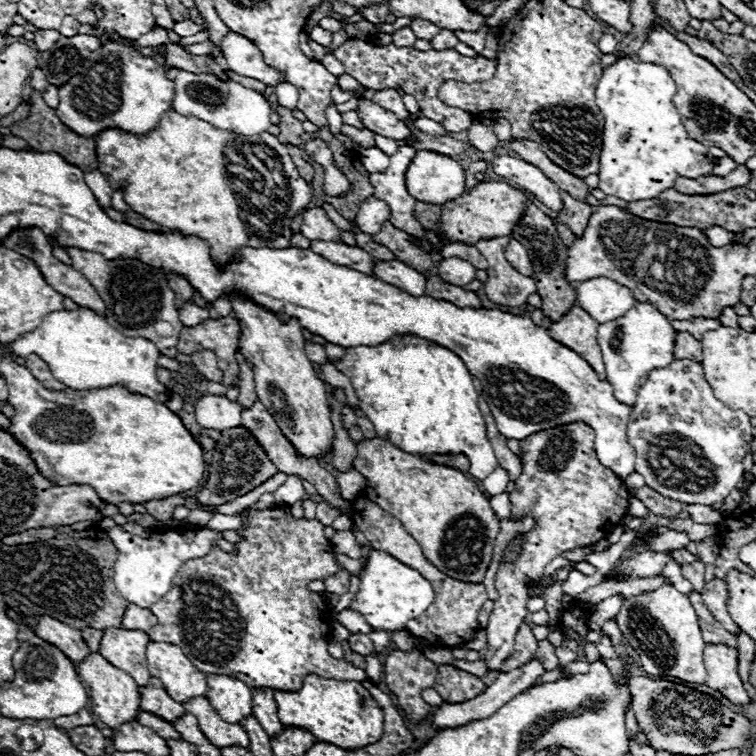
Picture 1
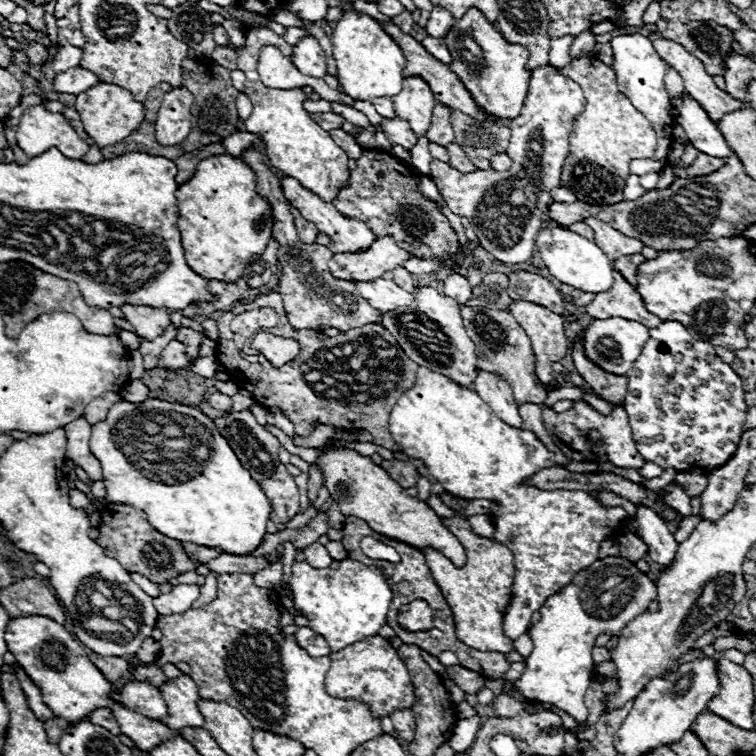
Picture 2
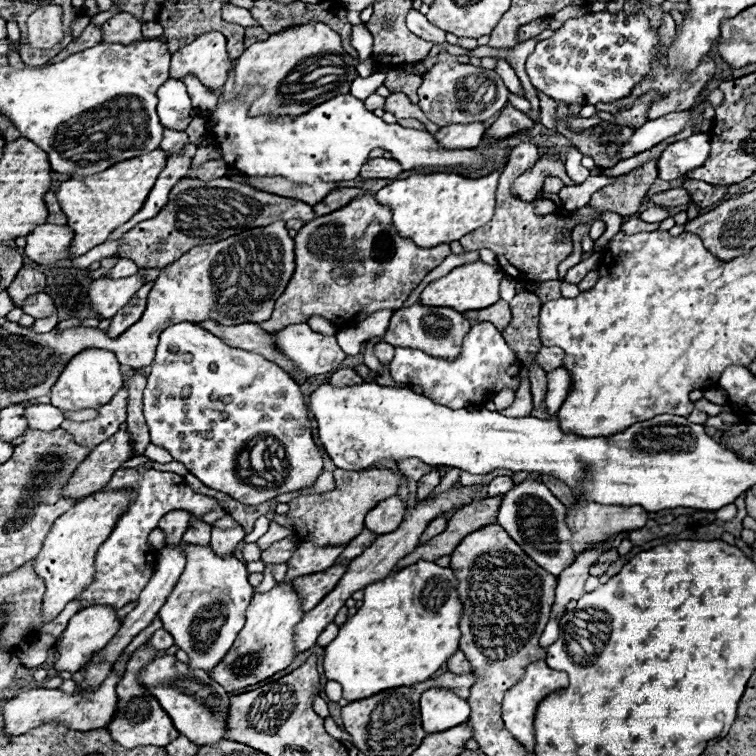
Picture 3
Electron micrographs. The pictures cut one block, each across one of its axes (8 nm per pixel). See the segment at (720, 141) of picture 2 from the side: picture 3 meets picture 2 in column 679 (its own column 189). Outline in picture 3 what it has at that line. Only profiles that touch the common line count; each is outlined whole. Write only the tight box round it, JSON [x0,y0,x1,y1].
[156,78,196,130]

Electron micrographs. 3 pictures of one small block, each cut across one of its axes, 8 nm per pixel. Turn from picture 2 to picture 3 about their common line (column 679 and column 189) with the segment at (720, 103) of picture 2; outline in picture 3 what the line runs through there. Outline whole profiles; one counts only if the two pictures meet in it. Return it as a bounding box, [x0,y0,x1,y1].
[170,32,232,88]

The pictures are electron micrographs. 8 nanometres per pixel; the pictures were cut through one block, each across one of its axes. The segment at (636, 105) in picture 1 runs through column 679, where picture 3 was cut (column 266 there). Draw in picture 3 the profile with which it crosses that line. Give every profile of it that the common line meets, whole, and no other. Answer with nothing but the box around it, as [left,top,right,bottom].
[202,84,488,182]

